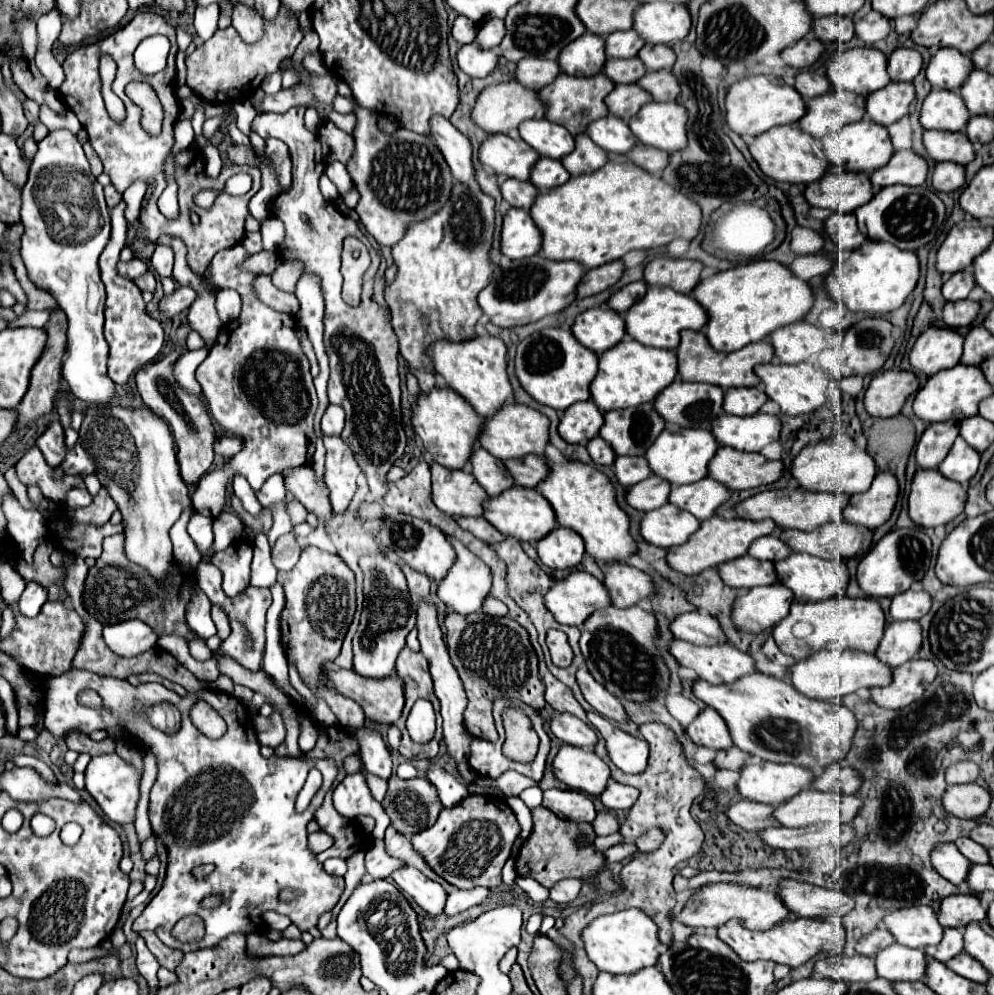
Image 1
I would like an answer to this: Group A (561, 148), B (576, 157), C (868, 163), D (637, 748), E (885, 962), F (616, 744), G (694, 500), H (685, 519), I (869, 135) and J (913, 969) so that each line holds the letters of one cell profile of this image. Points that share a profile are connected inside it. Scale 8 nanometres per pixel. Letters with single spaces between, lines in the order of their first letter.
A
B
C I
D F
E J
G
H

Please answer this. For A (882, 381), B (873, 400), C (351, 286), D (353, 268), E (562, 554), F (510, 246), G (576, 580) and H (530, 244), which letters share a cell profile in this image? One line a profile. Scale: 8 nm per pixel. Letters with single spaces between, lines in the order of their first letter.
A B
C D
E
F H
G

